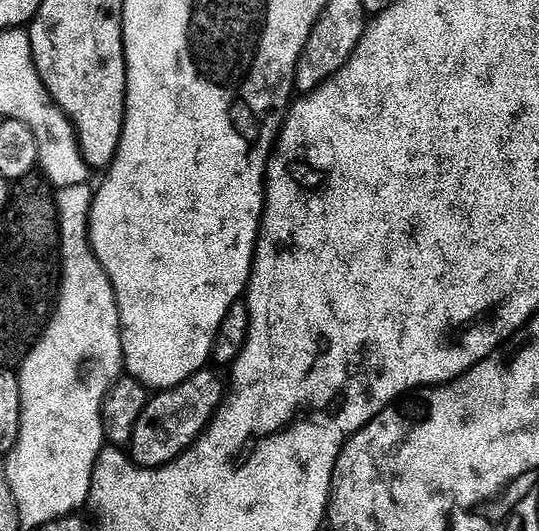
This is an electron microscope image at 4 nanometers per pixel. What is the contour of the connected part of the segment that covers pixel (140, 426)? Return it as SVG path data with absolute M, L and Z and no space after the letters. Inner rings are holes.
M211 368L201 369L181 385L158 391L148 401L145 412L141 412L141 420L137 420L137 428L133 428L129 443L129 457L136 466L156 470L184 454L199 439L225 397L224 379L222 382L214 372Z

